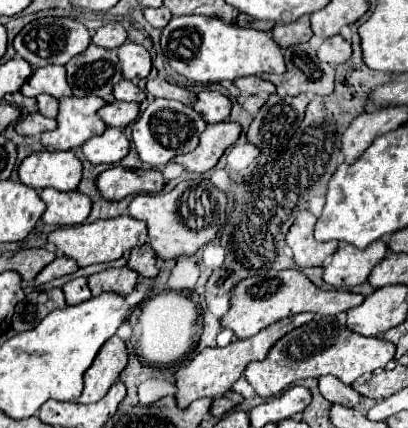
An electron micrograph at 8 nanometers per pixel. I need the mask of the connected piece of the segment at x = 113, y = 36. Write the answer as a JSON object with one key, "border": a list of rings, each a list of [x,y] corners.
{"border":[[[106,24],[102,26],[100,30],[96,30],[96,34],[92,36],[92,42],[96,46],[102,46],[102,48],[118,48],[126,42],[126,30],[122,24]]]}

